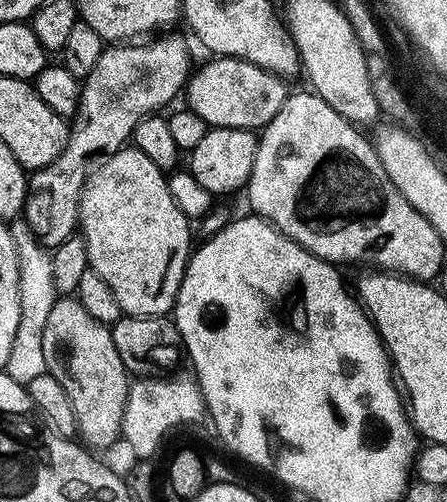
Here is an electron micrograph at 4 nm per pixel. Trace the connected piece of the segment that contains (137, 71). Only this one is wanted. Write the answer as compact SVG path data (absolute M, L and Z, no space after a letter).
M171 33L145 42L115 43L104 48L96 66L82 80L78 111L70 120L66 147L52 164L28 176L23 219L48 249L60 246L76 234L80 193L90 174L124 148L142 117L162 110L159 108L169 104L178 93L180 96L186 86L191 73L186 41Z

